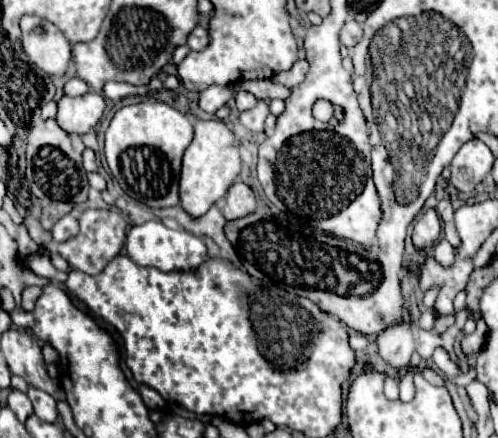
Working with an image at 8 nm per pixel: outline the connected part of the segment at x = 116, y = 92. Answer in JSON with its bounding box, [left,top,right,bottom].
[103,82,151,100]

